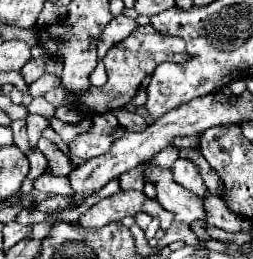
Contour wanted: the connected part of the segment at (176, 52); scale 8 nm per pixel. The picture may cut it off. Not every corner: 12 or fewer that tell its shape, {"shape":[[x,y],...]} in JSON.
{"shape":[[136,27],[108,49],[104,87],[70,95],[84,113],[126,107],[184,41]]}

